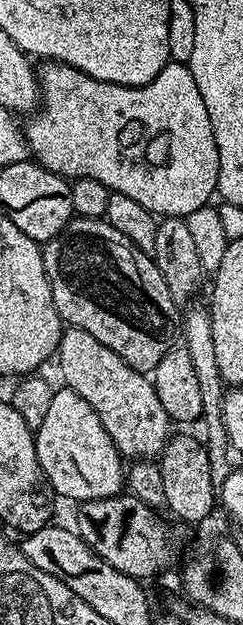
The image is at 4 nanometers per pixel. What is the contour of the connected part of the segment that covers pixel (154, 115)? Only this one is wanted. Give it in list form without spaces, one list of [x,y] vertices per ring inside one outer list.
[[[168,60],[167,66],[147,85],[114,85],[79,73],[68,65],[44,64],[43,73],[41,69],[41,108],[26,118],[28,121],[27,129],[25,127],[25,140],[30,156],[38,164],[46,167],[50,173],[57,173],[64,179],[76,177],[97,179],[101,183],[105,183],[105,187],[112,193],[129,195],[129,199],[141,203],[141,207],[145,207],[160,218],[186,219],[193,211],[197,211],[197,207],[208,204],[212,200],[211,196],[213,198],[216,196],[219,188],[219,156],[217,155],[217,139],[213,139],[213,123],[209,123],[209,111],[205,111],[205,99],[201,99],[201,91],[197,91],[197,82],[193,80],[190,64],[183,62],[182,65],[181,62],[175,60]]]

